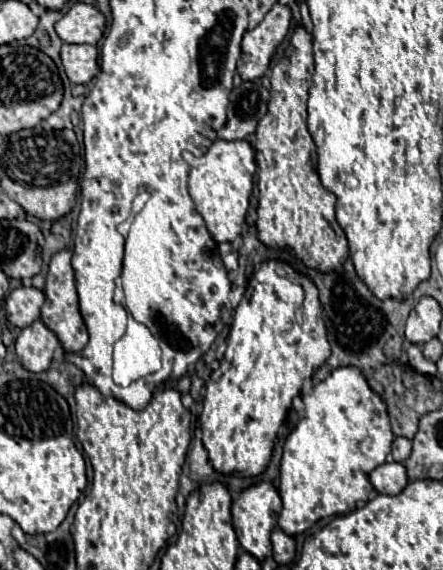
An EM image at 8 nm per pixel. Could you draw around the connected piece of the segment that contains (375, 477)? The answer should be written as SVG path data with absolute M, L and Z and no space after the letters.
M384 462L370 472L370 482L380 494L398 494L408 484L406 468L398 462Z

